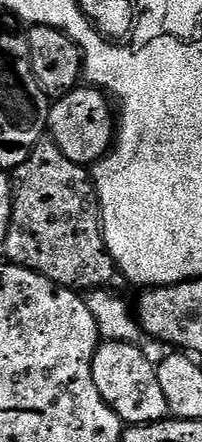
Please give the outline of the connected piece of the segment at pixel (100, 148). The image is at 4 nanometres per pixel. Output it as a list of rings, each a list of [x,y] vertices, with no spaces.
[[[82,84],[51,105],[48,134],[68,160],[89,167],[110,153],[116,137],[116,114],[111,107],[110,110],[106,107],[106,102],[108,98],[103,91]]]

